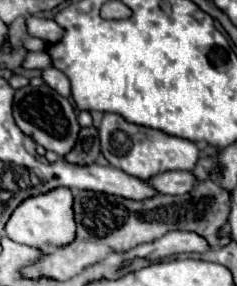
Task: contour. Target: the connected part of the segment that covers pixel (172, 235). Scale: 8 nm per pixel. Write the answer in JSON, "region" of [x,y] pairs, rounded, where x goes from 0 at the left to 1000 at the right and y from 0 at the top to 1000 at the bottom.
{"region":[[[730,804],[730,811],[705,811],[688,832],[671,839],[646,839],[646,846],[620,846],[620,853],[595,853],[544,881],[519,888],[527,916],[544,916],[553,902],[570,895],[603,895],[620,909],[679,909],[679,902],[713,902],[730,888],[806,888],[806,881],[865,881],[882,874],[882,846],[823,818],[823,811],[789,811],[789,804]]]}

